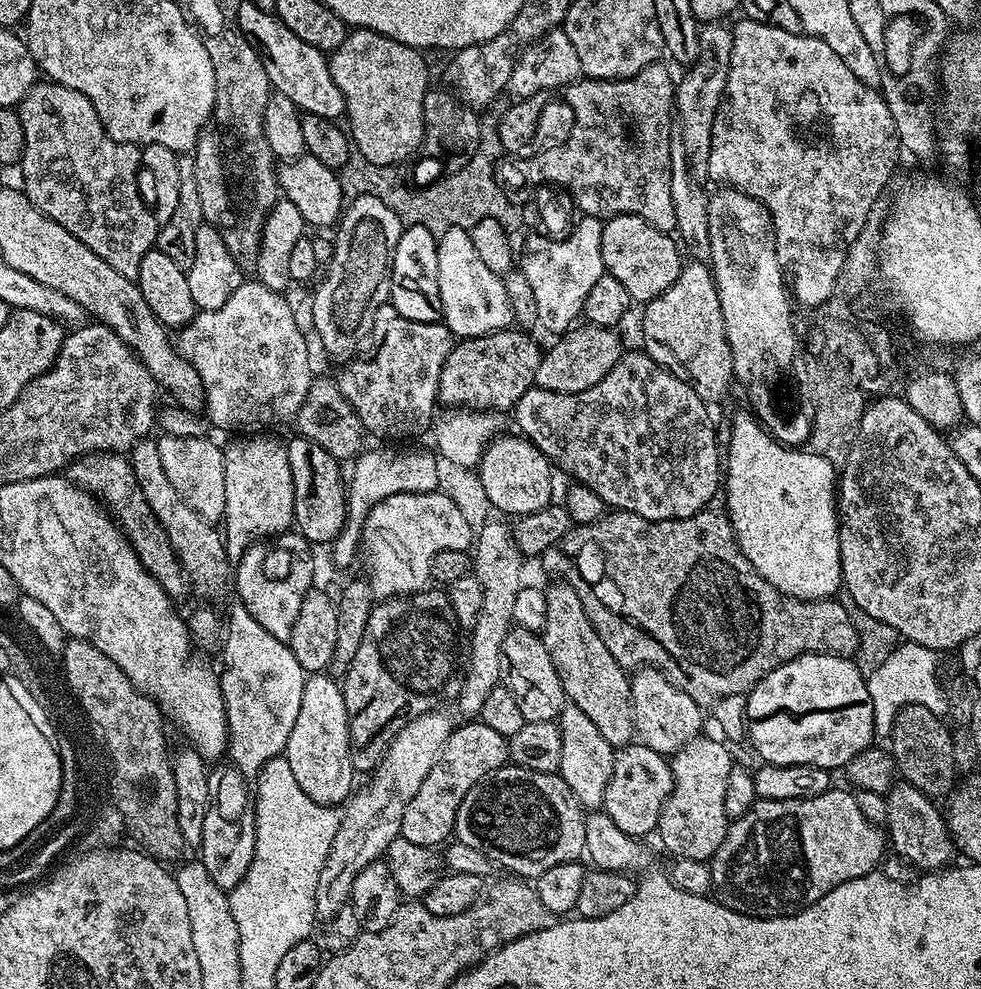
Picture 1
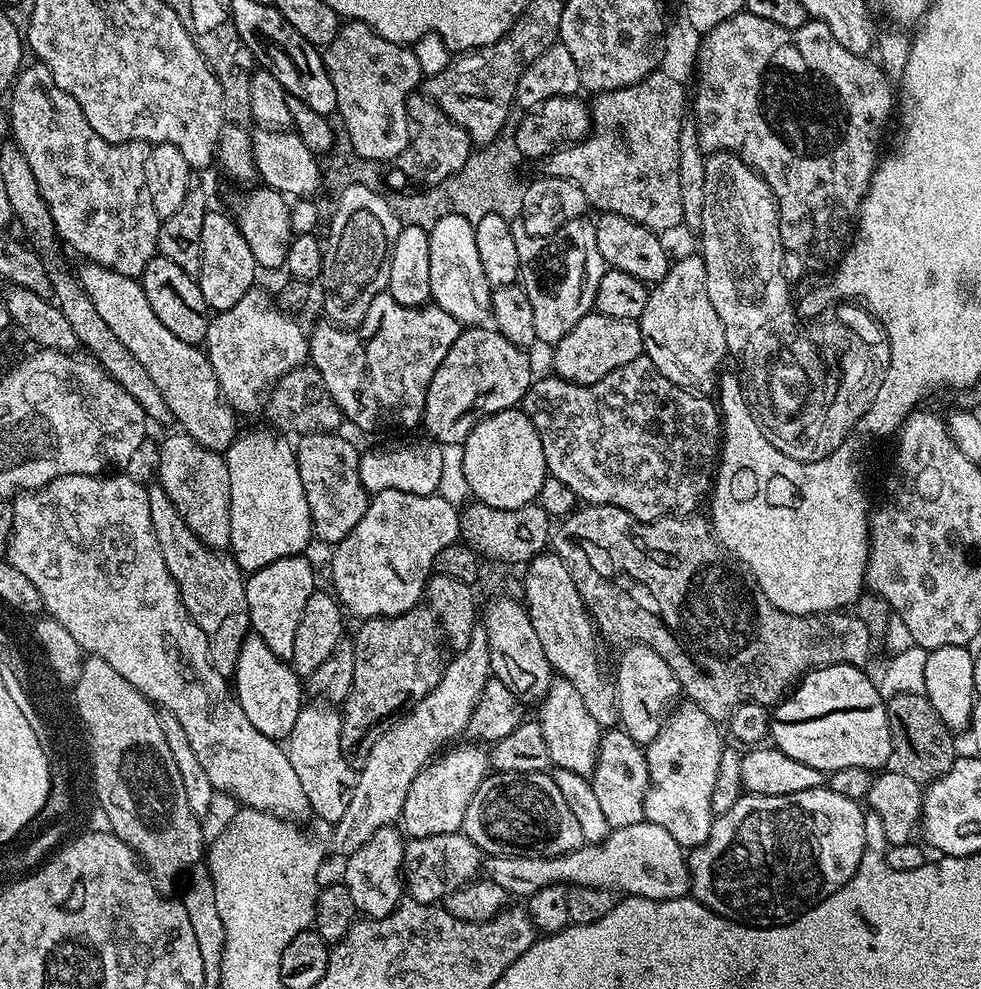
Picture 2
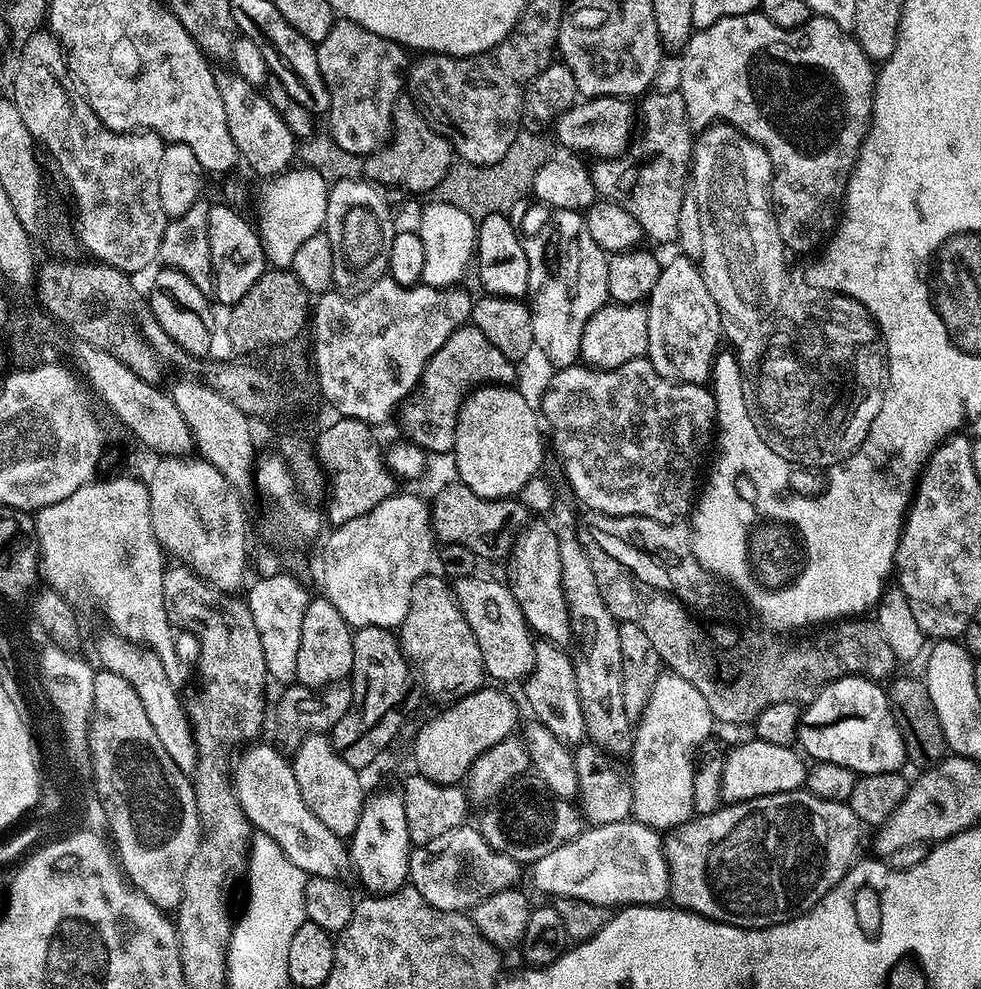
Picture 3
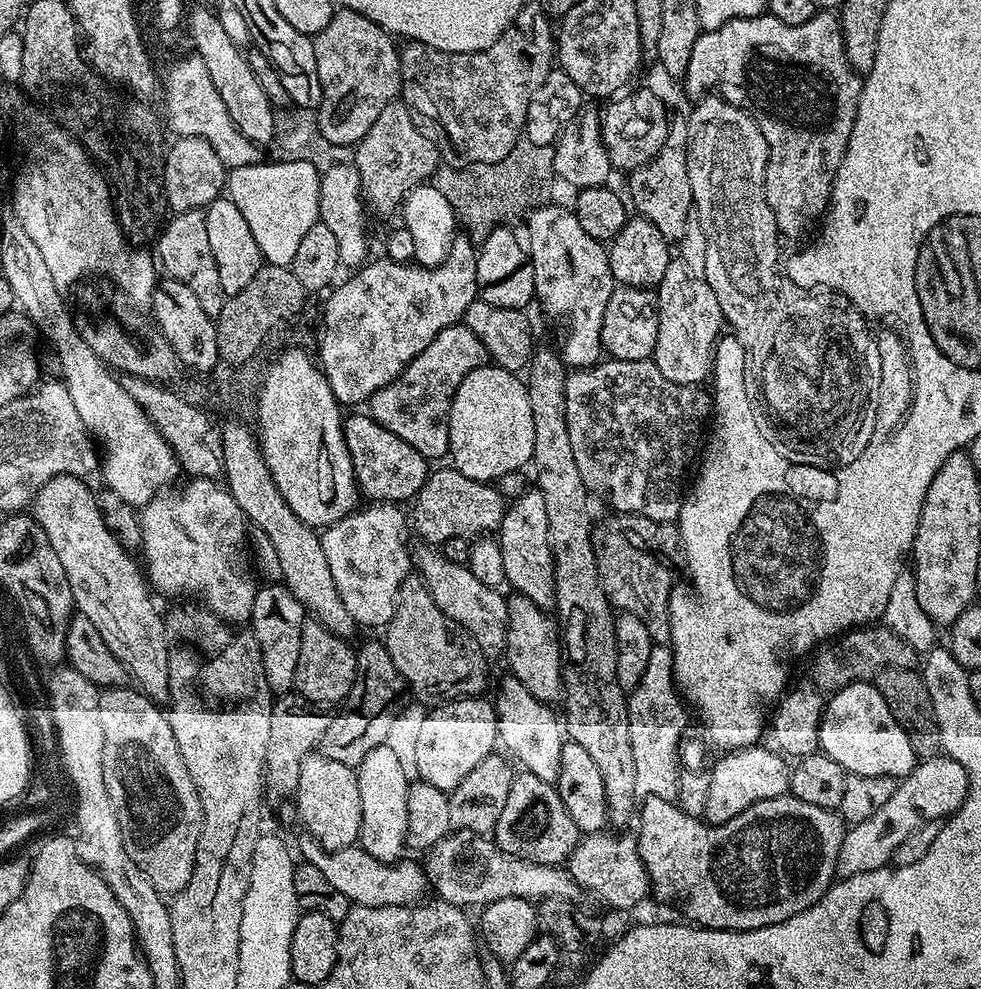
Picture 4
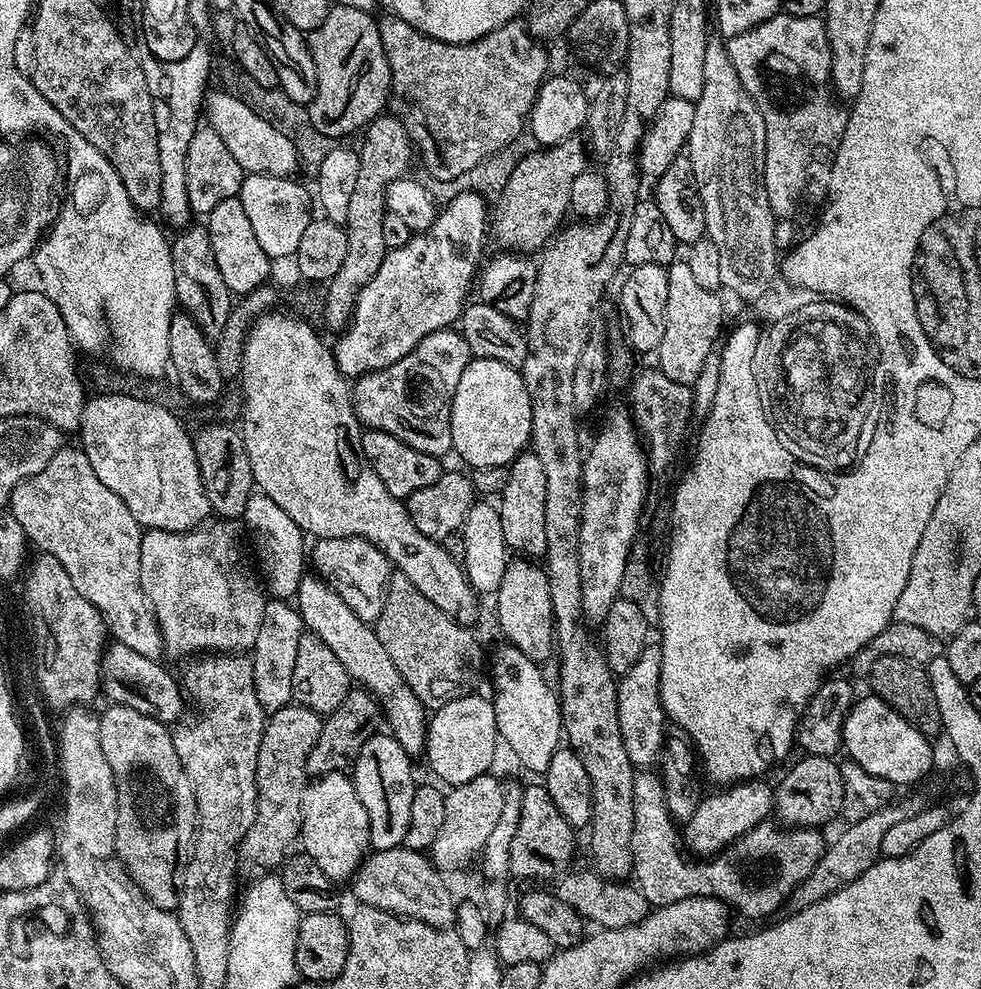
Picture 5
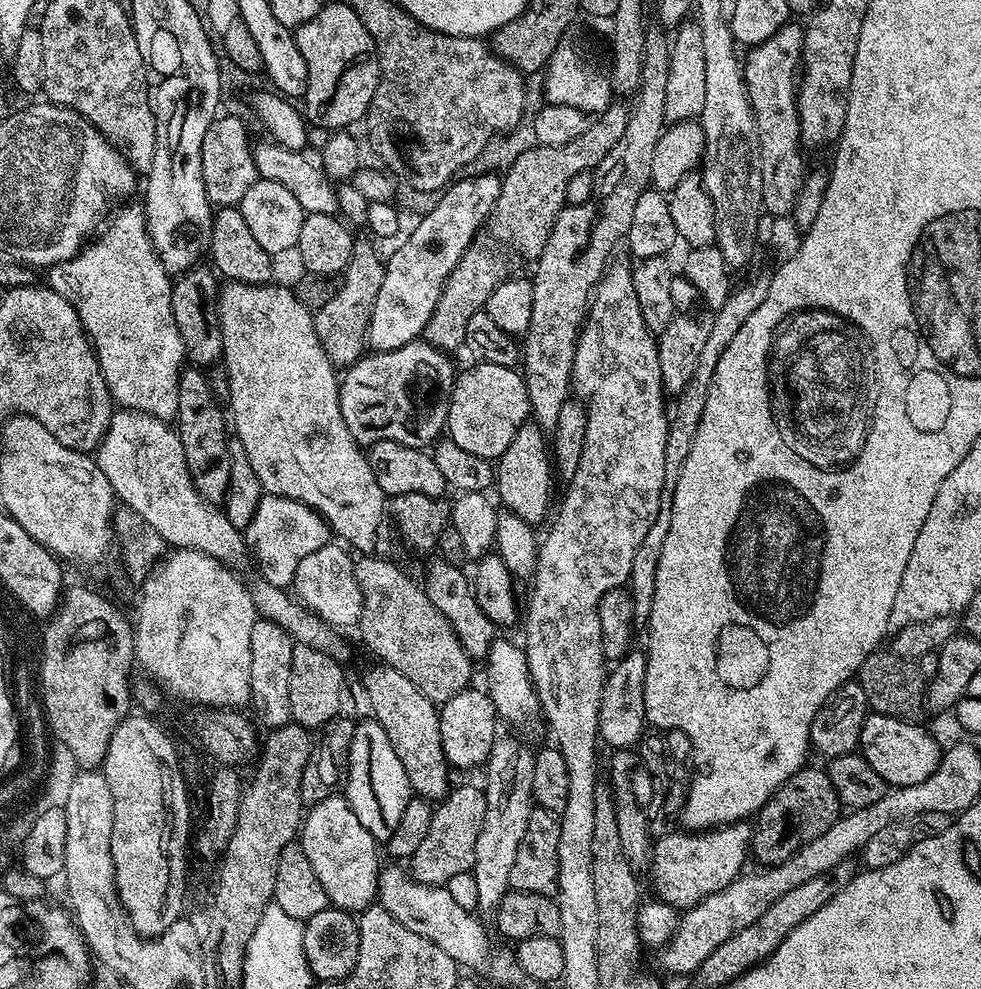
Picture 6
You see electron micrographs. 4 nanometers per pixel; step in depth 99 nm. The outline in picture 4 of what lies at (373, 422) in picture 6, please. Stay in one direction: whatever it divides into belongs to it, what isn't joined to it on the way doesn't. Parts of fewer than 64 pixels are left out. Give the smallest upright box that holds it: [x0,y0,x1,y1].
[370,323,489,458]

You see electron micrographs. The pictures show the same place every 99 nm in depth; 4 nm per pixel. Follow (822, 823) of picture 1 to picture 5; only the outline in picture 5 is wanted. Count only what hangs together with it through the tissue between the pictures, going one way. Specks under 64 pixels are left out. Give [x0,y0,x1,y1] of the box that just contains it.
[632,770,826,920]

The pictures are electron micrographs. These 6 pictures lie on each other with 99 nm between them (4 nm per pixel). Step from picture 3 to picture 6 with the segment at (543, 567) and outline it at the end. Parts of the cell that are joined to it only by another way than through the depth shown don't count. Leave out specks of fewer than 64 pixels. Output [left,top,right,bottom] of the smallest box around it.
[494,422,554,526]

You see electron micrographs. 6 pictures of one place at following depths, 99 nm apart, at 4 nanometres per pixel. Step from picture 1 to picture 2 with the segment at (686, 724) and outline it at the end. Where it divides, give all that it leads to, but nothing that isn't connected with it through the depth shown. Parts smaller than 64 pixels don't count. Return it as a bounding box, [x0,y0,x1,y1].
[614,644,682,746]

